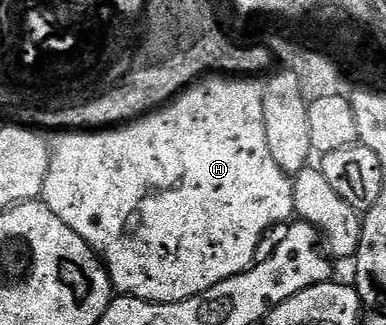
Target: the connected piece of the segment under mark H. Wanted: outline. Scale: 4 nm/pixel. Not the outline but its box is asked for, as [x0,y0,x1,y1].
[41,76,295,302]

